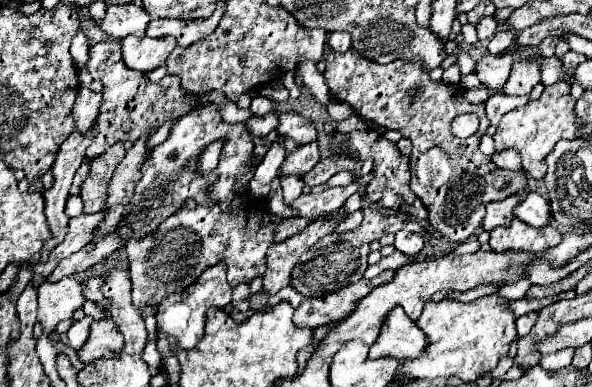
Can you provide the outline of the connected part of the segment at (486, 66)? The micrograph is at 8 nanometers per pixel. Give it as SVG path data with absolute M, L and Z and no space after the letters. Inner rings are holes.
M516 48L508 50L508 54L504 54L504 56L488 54L488 56L484 56L482 60L476 62L474 72L478 74L478 78L484 86L488 86L490 90L500 92L504 88L504 82L508 80L514 58L526 60L528 54L530 54L530 50L516 50Z

